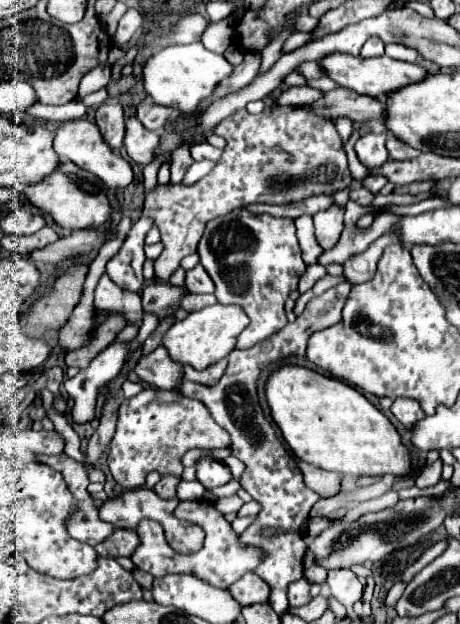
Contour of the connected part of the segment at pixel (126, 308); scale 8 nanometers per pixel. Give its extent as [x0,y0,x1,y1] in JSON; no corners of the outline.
[94,273,142,325]

